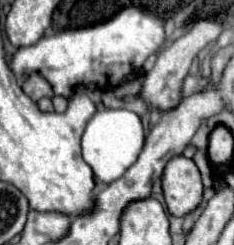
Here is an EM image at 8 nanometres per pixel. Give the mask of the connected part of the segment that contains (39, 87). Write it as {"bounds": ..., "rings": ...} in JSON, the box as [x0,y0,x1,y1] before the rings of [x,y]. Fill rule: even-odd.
{"bounds":[22,73,54,101],"rings":[[[32,73],[32,75],[24,81],[22,89],[24,89],[24,93],[26,93],[32,101],[38,101],[38,99],[42,99],[42,97],[54,97],[54,91],[52,91],[50,83],[48,83],[42,75],[38,75],[38,73]]]}

